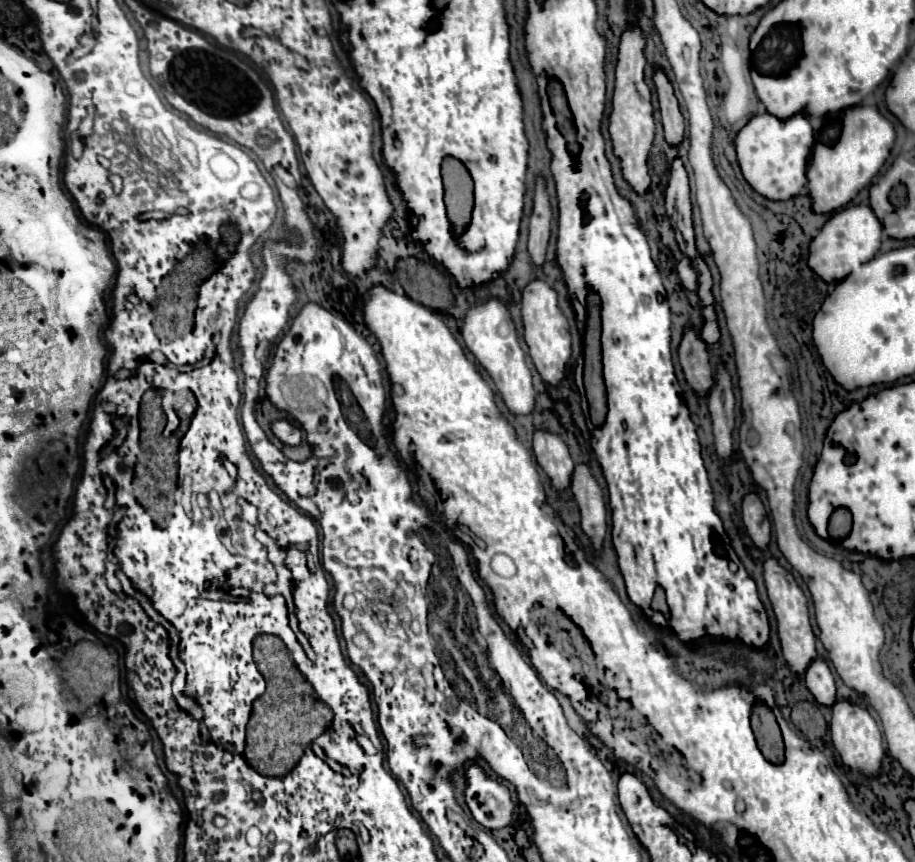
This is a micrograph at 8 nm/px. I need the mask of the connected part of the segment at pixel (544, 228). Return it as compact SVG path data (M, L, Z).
M540 180L534 194L534 212L530 218L530 240L528 240L528 252L532 258L534 268L542 268L546 262L546 248L550 240L550 202L544 190L544 182Z

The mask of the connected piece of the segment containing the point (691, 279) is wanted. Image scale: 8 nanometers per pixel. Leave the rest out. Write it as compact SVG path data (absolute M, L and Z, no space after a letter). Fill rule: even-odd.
M682 258L676 266L678 270L678 276L680 276L680 282L686 290L696 290L696 274L694 274L694 268L690 266L690 260L688 258Z

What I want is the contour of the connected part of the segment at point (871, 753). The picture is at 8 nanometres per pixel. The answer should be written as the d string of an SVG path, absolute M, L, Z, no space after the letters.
M836 702L832 706L832 724L830 724L830 734L832 734L832 744L842 760L844 766L856 770L858 774L866 778L876 778L880 776L882 770L882 732L874 718L868 714L868 710L852 706L848 702Z

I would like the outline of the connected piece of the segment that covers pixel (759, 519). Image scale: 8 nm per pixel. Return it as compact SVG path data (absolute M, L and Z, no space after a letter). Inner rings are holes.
M756 494L744 496L742 502L742 520L746 526L748 536L752 538L754 546L758 550L768 550L770 544L770 520L766 516L766 510Z

